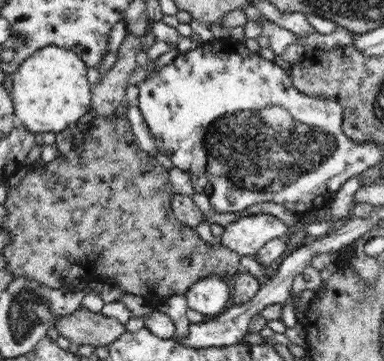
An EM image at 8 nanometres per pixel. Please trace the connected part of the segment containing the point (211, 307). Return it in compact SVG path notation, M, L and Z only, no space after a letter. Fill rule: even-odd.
M215 274L194 283L185 292L185 296L187 296L187 304L191 309L207 317L216 317L218 313L225 311L231 293L229 283L219 274Z

